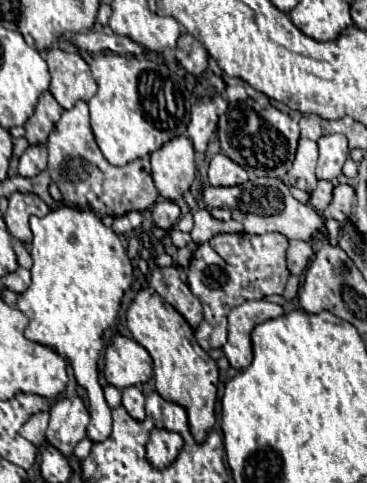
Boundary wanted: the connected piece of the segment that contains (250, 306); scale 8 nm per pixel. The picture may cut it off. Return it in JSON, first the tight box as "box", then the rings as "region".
{"box":[222,300,282,370],"region":[[[250,300],[230,310],[228,342],[222,346],[222,350],[232,368],[244,370],[252,362],[250,332],[254,330],[254,326],[270,318],[278,318],[282,314],[282,306],[272,304],[268,300]]]}

